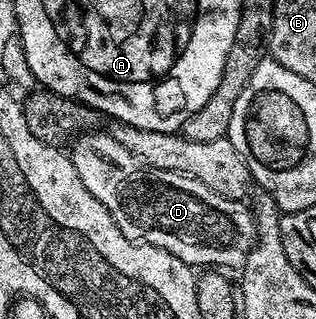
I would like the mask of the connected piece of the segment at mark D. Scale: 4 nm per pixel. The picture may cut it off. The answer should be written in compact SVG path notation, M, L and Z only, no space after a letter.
M90 130L80 133L72 141L74 144L71 159L83 186L91 190L91 194L99 198L103 206L107 206L115 226L126 238L167 250L190 266L207 264L203 266L216 266L221 270L240 269L245 263L245 256L254 246L257 234L253 213L242 201L229 200L225 196L215 194L215 190L203 186L203 182L195 178L147 166L139 158L135 158L131 150L119 146L119 142L115 142L115 138L108 131L101 131Z

